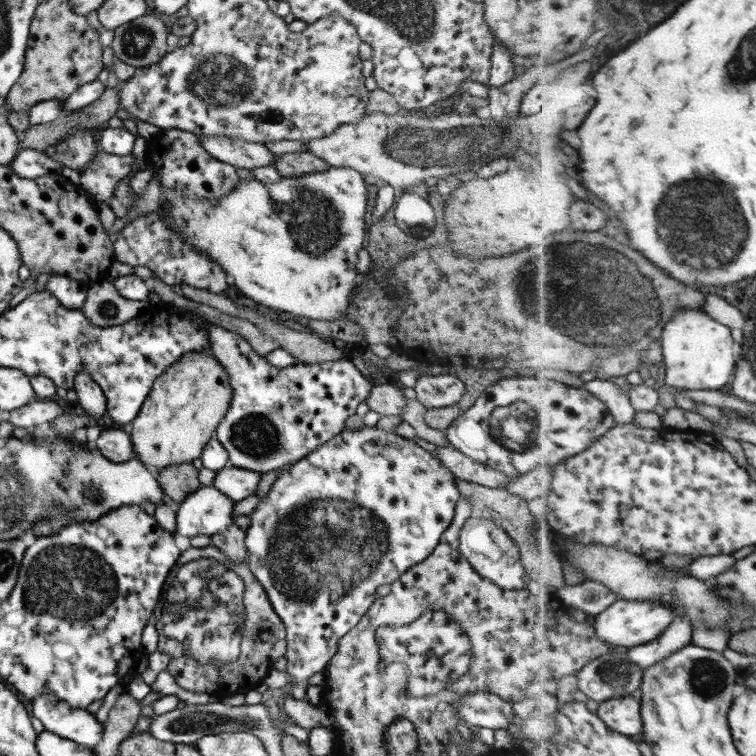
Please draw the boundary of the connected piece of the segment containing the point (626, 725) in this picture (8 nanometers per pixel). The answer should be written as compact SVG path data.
M628 695L601 703L597 712L610 728L628 736L644 734L644 702L636 695Z

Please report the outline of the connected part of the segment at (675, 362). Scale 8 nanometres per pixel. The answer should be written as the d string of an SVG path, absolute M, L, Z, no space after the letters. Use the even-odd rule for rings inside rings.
M680 309L666 325L665 344L667 375L665 383L676 389L686 390L722 390L724 386L733 384L739 369L739 345L732 336L732 327L716 320L710 313L702 309Z

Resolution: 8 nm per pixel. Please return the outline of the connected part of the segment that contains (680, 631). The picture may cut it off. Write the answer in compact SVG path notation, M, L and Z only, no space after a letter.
M687 616L678 617L656 640L629 650L630 658L642 669L650 669L661 660L693 644L695 628Z

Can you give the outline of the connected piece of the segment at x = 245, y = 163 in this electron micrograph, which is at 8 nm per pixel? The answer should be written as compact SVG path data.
M205 134L198 135L198 138L199 143L203 144L210 156L236 168L246 168L252 171L259 166L274 166L277 161L277 155L263 143L246 142L241 138L227 138L227 136L206 136Z

